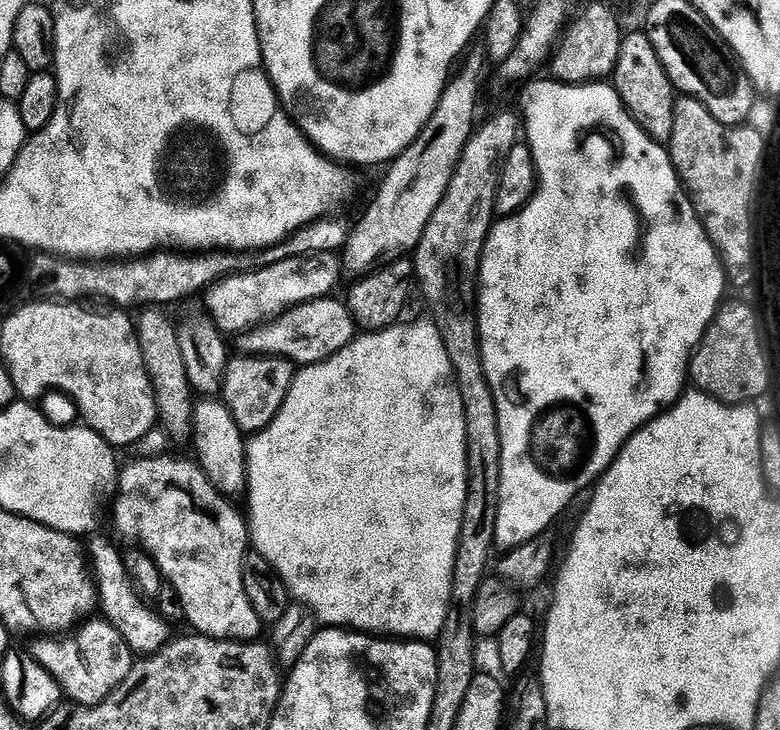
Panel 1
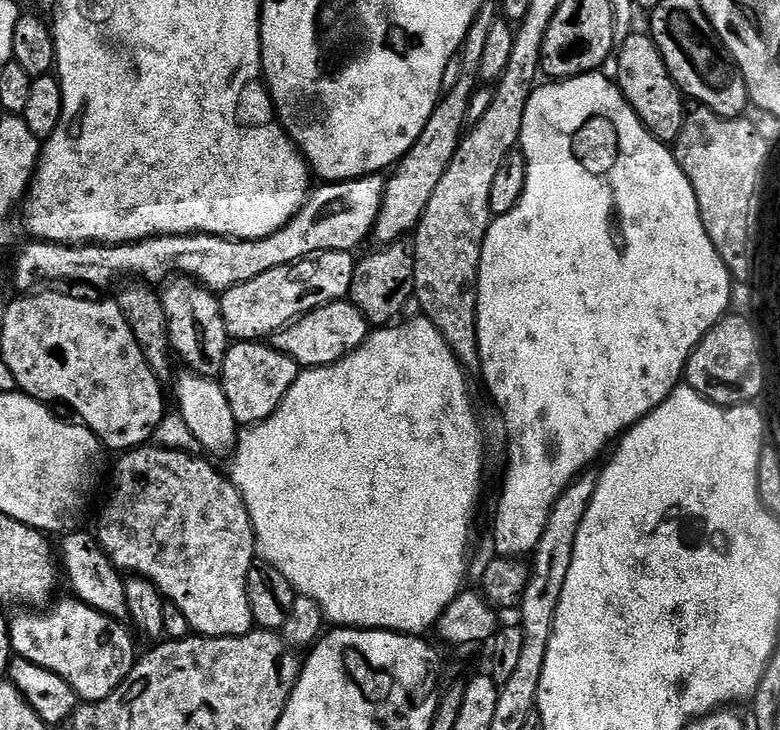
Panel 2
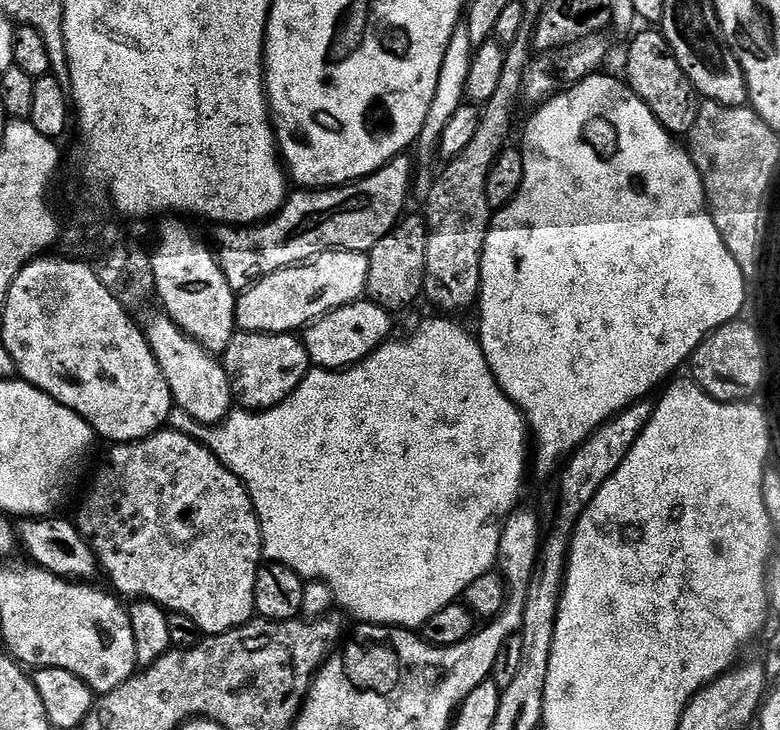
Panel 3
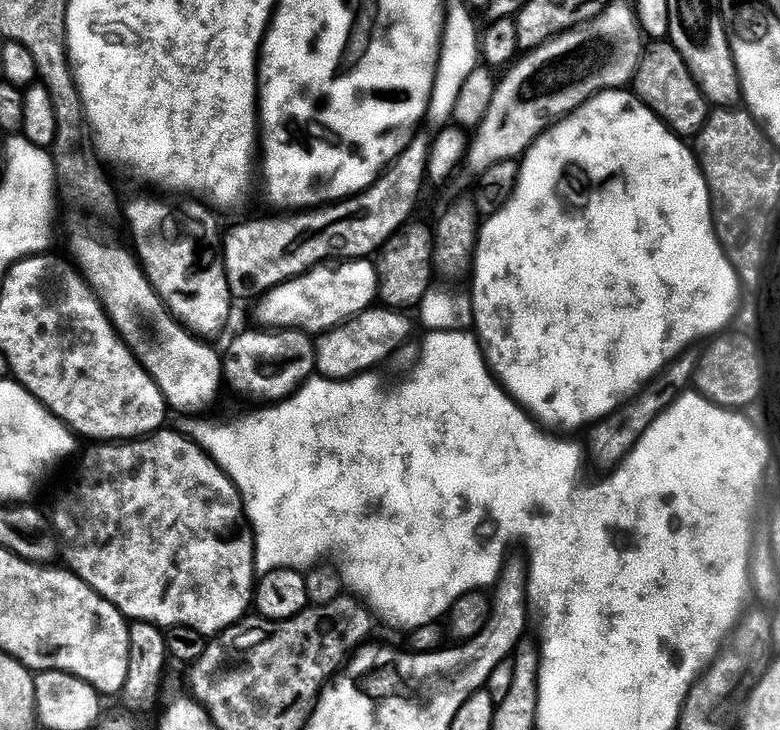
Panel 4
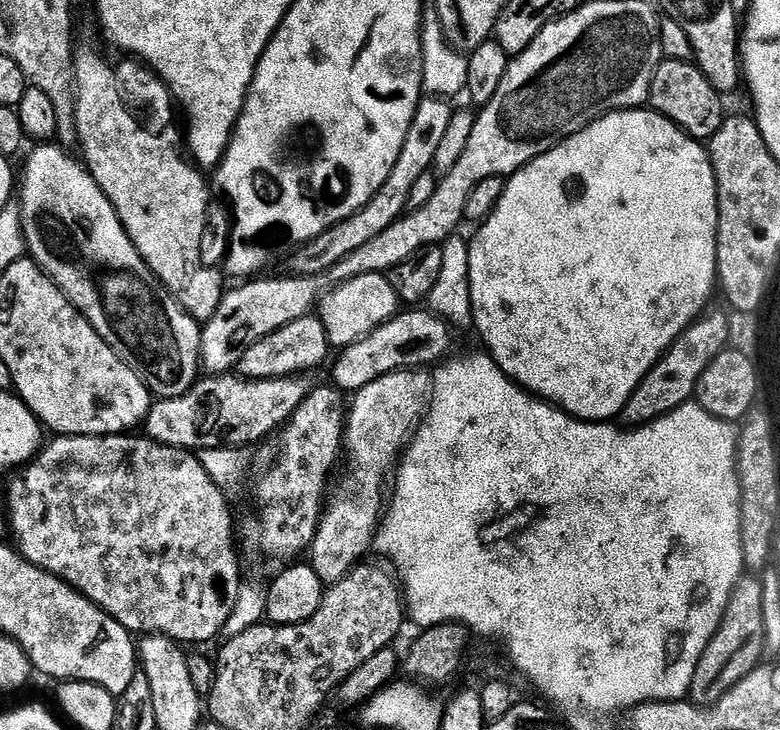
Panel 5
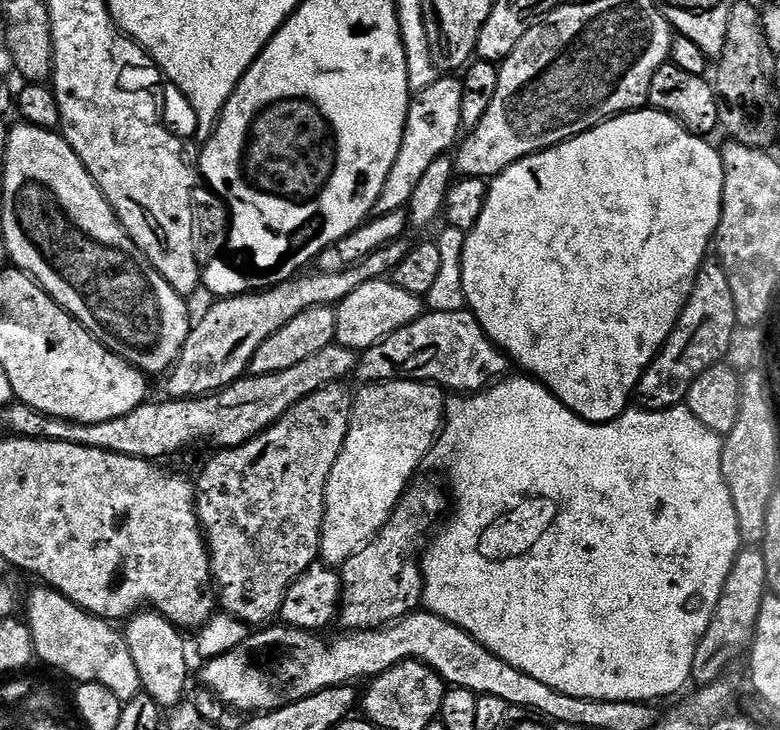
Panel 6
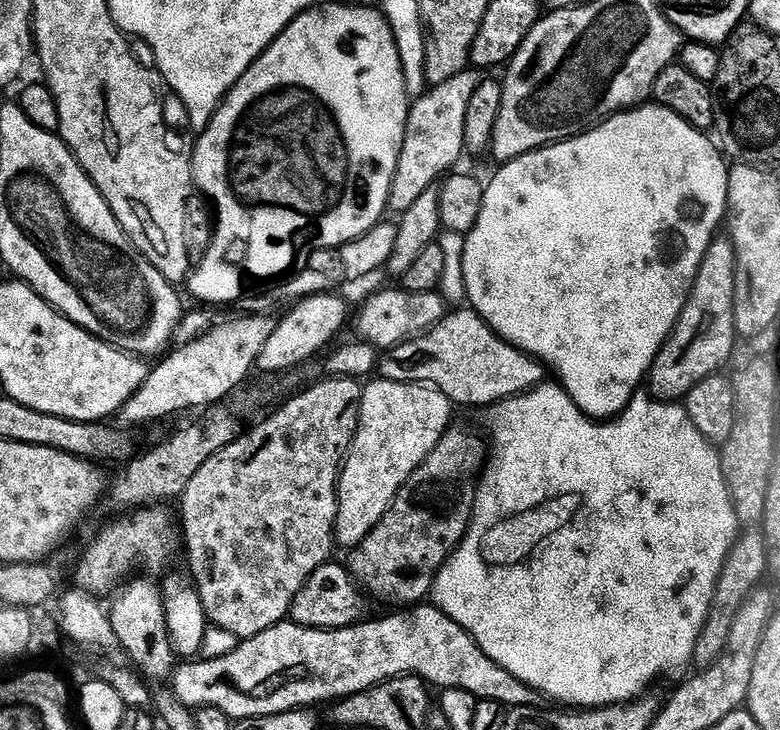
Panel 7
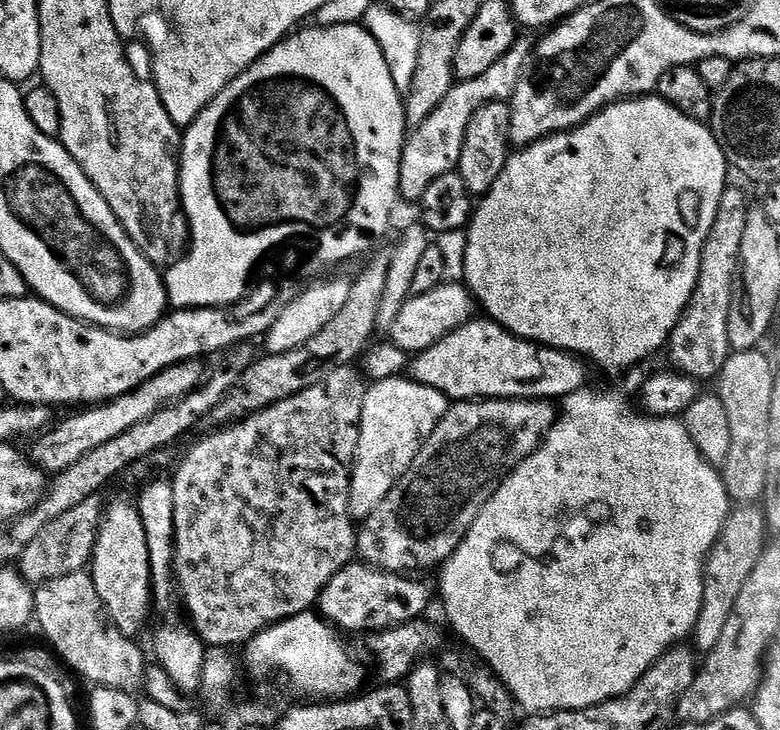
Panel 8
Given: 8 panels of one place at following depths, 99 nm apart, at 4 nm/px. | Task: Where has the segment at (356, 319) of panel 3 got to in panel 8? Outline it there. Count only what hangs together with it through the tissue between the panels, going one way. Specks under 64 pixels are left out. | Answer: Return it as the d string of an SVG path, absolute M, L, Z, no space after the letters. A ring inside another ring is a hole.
M473 318L461 328L441 337L424 352L415 353L410 360L410 376L419 382L438 390L452 402L466 400L534 400L555 401L555 396L567 398L571 392L581 391L584 384L584 368L577 357L561 348L548 348L544 344L534 344L531 340L523 340L521 336L513 336L491 318Z

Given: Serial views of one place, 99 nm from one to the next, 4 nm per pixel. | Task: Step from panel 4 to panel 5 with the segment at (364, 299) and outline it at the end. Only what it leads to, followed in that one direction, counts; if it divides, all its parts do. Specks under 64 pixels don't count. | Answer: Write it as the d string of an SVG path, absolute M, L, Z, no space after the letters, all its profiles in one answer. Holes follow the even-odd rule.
M385 273L358 274L346 282L328 289L320 298L318 315L322 326L328 331L328 343L333 349L348 348L349 345L369 336L385 321L401 311L402 301L396 293L395 283Z

